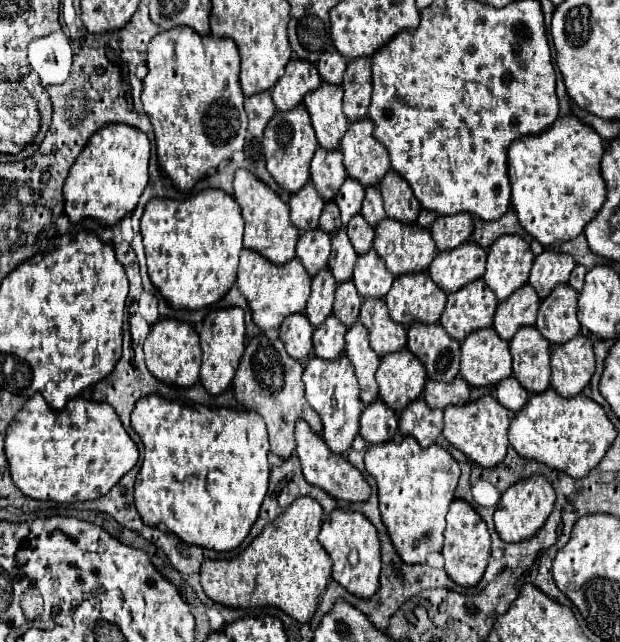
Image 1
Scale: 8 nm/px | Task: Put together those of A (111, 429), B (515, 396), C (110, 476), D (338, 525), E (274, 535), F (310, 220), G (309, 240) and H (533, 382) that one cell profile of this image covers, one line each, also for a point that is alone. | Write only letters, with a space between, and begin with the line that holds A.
A C
B
D
E
F
G
H

